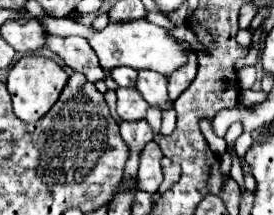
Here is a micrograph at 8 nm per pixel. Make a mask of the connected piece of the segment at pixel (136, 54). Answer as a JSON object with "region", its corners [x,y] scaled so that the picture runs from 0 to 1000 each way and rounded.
{"region":[[[150,84],[150,102],[179,158],[318,177],[318,195],[361,260],[361,288],[383,326],[412,326],[427,307],[471,307],[493,326],[566,326],[595,353],[617,353],[682,298],[682,233],[668,214],[653,214],[653,195],[631,167],[617,167],[602,130],[566,121],[536,93],[398,112],[369,149],[347,149],[332,121],[303,121],[252,84]]]}

